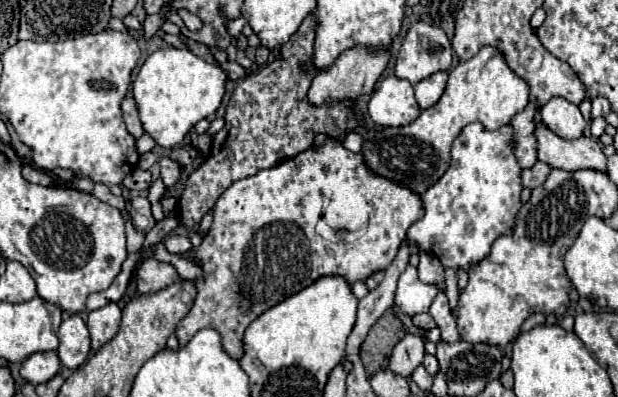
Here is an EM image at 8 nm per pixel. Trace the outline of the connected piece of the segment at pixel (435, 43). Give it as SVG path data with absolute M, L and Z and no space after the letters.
M419 21L407 31L397 57L395 75L415 85L437 71L449 71L451 59L451 41L445 31Z

